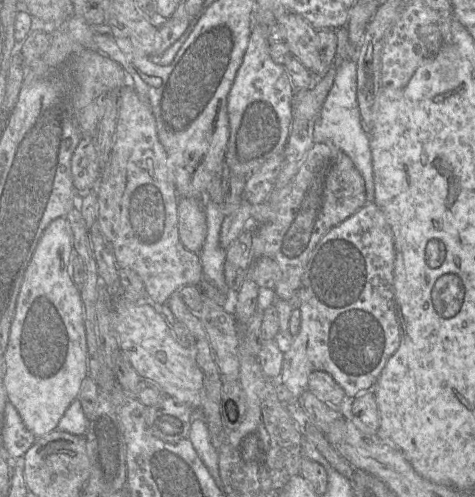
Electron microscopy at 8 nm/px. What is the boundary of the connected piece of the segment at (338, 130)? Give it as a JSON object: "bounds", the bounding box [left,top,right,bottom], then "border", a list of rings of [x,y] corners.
{"bounds":[315,27,374,203],"border":[[[345,27],[336,30],[337,44],[335,65],[337,73],[329,93],[322,105],[317,122],[315,123],[315,137],[317,142],[330,142],[348,155],[361,173],[366,190],[366,203],[374,201],[374,170],[370,147],[370,138],[365,132],[357,103],[356,78],[357,67],[352,57],[352,47],[348,40]]]}

